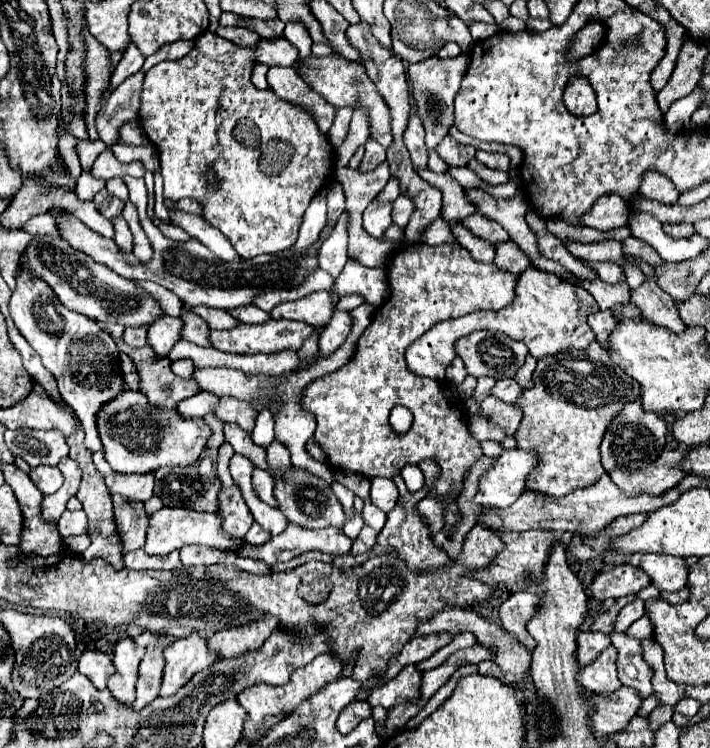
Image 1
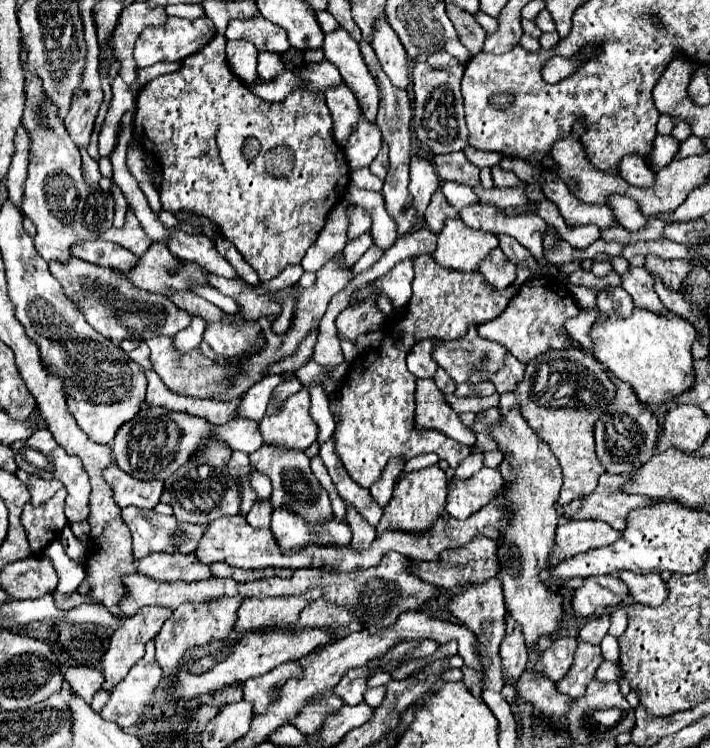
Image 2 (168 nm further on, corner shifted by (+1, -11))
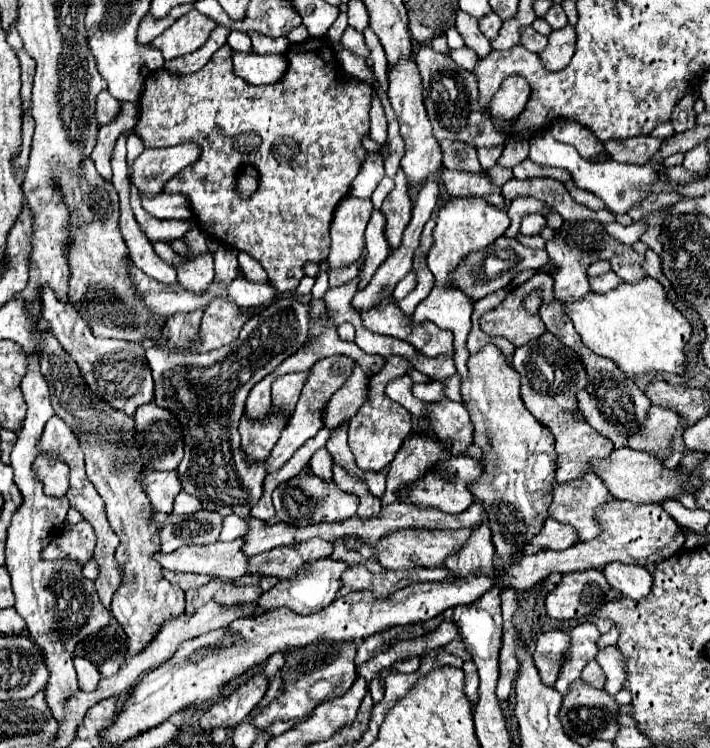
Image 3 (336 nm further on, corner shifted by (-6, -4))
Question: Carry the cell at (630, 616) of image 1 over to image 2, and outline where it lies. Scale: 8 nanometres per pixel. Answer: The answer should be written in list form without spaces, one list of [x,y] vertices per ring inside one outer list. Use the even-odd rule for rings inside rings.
[[[607,635],[607,637],[601,641],[601,651],[603,651],[603,657],[605,657],[607,661],[617,661],[617,659],[619,659],[619,641],[617,641],[617,637]]]

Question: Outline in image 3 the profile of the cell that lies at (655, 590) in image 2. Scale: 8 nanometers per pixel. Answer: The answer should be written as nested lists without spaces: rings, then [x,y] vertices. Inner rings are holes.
[[[612,562],[602,568],[608,584],[616,590],[620,590],[624,596],[630,596],[632,600],[640,600],[648,596],[652,588],[652,576],[646,568],[636,564],[620,564]]]

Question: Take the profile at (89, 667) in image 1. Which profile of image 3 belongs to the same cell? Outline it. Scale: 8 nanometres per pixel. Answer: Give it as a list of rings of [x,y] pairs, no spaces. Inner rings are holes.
[[[74,658],[74,668],[78,674],[78,688],[84,692],[92,692],[92,688],[96,688],[96,684],[100,682],[98,668],[84,658]]]

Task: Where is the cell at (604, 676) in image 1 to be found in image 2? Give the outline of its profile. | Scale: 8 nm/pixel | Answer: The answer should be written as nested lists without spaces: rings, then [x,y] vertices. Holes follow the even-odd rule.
[[[579,641],[579,649],[577,649],[577,655],[575,655],[575,663],[569,669],[569,673],[557,683],[557,689],[561,693],[567,693],[573,699],[583,697],[585,691],[587,691],[589,681],[595,679],[595,671],[599,669],[601,663],[603,663],[601,647]]]

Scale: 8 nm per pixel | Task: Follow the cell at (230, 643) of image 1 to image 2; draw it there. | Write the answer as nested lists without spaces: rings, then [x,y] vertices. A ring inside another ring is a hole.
[[[309,591],[301,597],[273,597],[273,599],[247,599],[237,611],[235,637],[239,639],[245,631],[269,631],[273,627],[291,627],[297,623],[299,613],[305,605],[317,599],[321,591]]]

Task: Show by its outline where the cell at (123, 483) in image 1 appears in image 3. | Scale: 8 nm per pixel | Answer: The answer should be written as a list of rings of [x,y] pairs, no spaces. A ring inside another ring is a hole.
[[[148,466],[144,470],[142,484],[144,484],[144,488],[146,488],[146,492],[148,492],[150,500],[152,500],[152,506],[158,512],[170,514],[172,506],[174,506],[174,498],[182,492],[178,472],[176,470],[160,472],[160,470],[154,470],[152,466]]]

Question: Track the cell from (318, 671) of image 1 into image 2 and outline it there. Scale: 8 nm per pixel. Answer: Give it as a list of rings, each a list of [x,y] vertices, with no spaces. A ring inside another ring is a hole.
[[[299,661],[283,663],[265,675],[247,679],[243,699],[253,705],[253,715],[263,715],[267,711],[267,707],[277,701],[287,679],[301,677],[301,675],[303,675],[303,669],[301,669]]]

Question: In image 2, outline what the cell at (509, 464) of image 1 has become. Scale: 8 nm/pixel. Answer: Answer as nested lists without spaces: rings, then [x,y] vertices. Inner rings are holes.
[[[483,467],[469,481],[451,481],[445,511],[455,519],[467,519],[473,511],[493,503],[505,493],[505,479],[499,469]]]

